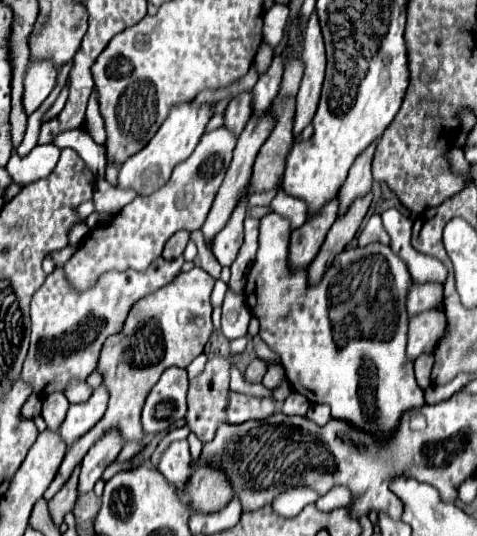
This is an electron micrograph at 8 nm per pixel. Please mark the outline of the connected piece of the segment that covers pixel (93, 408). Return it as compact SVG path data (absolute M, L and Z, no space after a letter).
M100 385L98 389L94 389L92 397L86 403L70 405L68 415L58 431L68 447L76 443L86 431L90 431L102 419L106 411L106 403L108 403L108 393L106 393L106 387Z

